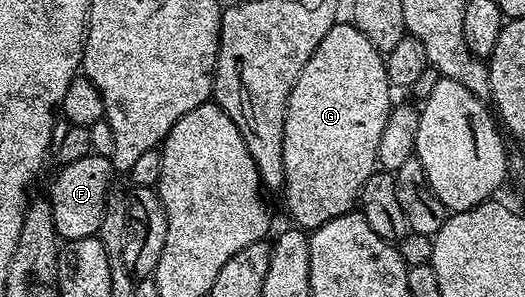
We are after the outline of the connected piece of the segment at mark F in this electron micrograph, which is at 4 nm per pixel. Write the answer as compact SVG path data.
M91 155L76 159L76 163L71 165L61 166L57 171L58 178L50 189L50 213L54 216L53 232L57 233L63 242L95 236L104 215L106 192L112 184L110 158Z

